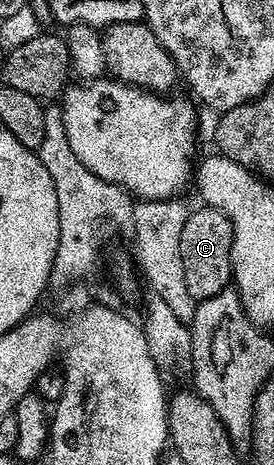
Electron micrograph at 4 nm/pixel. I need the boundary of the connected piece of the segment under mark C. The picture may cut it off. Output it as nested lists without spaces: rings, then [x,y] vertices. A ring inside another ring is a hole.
[[[199,206],[195,212],[190,211],[184,222],[184,226],[178,238],[178,258],[183,268],[183,278],[185,278],[185,288],[195,301],[210,298],[226,289],[232,277],[232,246],[233,246],[233,226],[230,220],[221,210],[212,206]]]

